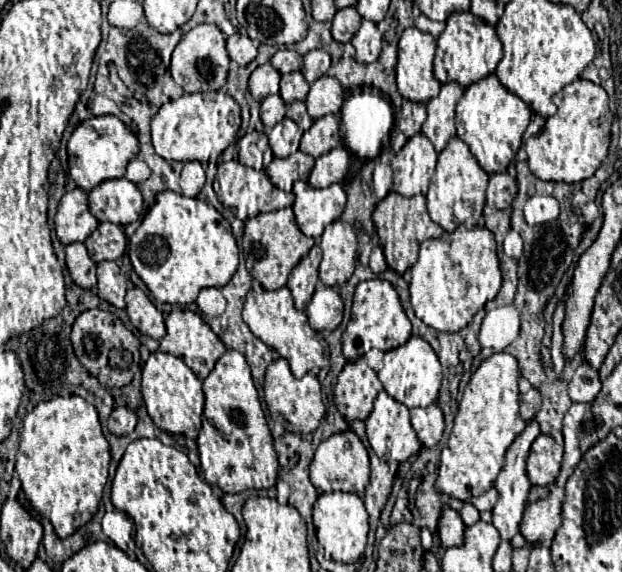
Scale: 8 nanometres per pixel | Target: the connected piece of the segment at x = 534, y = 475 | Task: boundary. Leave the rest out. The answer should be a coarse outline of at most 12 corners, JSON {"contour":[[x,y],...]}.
{"contour":[[540,434],[526,460],[534,486],[554,484],[562,446]]}

